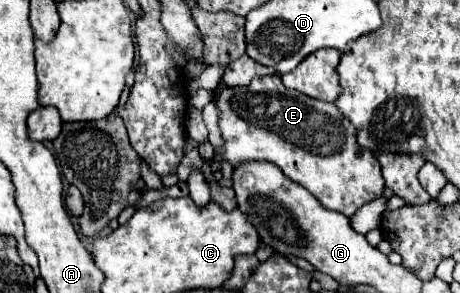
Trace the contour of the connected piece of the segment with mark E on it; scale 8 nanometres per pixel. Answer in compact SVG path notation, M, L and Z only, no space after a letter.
M278 73L254 79L248 87L220 87L218 95L220 99L216 99L216 103L220 107L220 131L224 137L222 157L226 157L232 167L250 159L270 161L278 165L288 179L306 187L326 209L338 211L348 218L362 205L382 197L384 177L380 173L378 159L374 153L368 153L368 149L360 149L356 143L356 129L352 129L352 123L336 109L334 103L286 89Z

